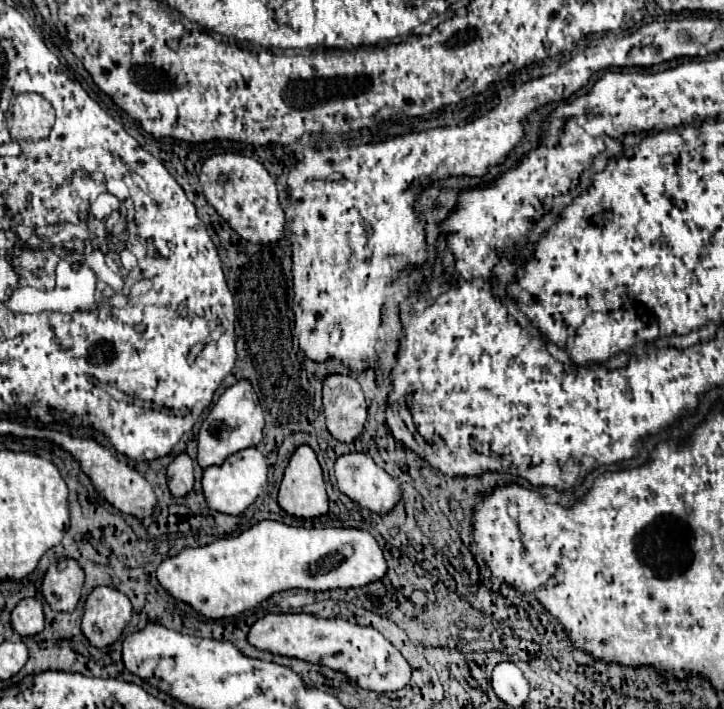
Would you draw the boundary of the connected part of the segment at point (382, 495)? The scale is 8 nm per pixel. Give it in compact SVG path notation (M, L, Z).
M365 453L341 455L335 463L335 477L337 477L337 487L341 493L345 493L353 503L357 503L357 505L361 505L373 513L379 513L379 515L393 511L402 497L399 481L390 480L385 470L377 467L373 459Z

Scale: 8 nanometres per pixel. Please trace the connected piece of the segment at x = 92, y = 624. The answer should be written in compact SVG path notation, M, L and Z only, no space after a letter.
M95 587L85 601L83 635L93 647L109 647L131 619L131 601L111 587Z

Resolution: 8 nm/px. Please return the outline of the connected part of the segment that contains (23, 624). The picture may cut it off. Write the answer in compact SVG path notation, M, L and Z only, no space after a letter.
M21 599L11 611L11 625L21 637L31 637L43 631L43 609L37 599Z

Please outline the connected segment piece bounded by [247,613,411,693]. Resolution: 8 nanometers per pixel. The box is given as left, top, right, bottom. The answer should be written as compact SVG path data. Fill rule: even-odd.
M305 613L265 615L263 619L255 621L255 625L249 629L247 641L261 651L341 671L359 687L375 693L399 691L411 679L411 667L405 661L405 657L377 629L361 627L345 619L319 619Z

